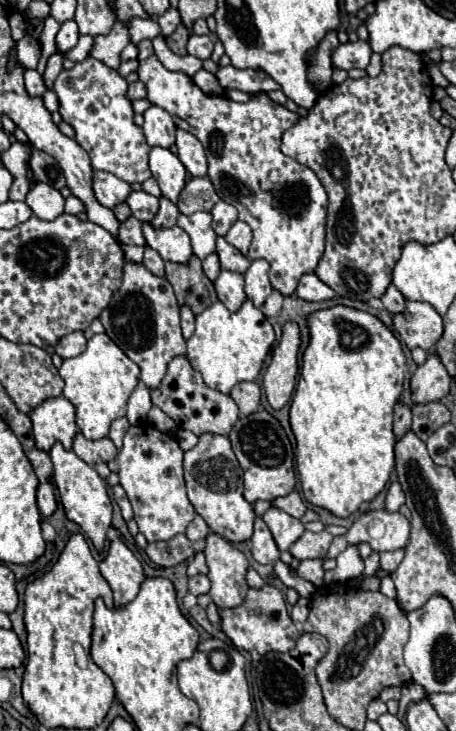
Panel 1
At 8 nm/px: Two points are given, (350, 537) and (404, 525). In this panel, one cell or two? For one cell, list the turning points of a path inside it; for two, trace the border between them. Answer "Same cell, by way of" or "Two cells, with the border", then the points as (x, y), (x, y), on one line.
Same cell, by way of (381, 515)

